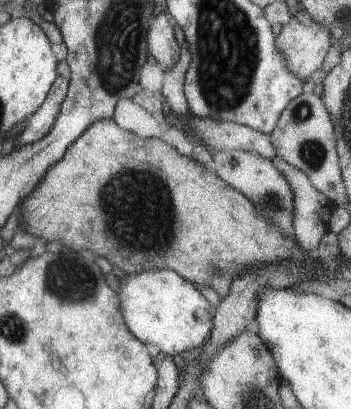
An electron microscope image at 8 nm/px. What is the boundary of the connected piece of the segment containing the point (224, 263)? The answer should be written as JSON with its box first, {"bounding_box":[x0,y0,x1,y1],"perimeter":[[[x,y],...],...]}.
{"bounding_box":[19,119,315,287],"perimeter":[[[113,119],[93,122],[23,198],[19,207],[23,216],[21,230],[25,228],[28,234],[46,243],[58,240],[63,250],[72,256],[78,257],[80,250],[94,246],[94,254],[102,250],[102,254],[108,254],[108,262],[128,274],[171,270],[200,287],[210,287],[217,271],[222,271],[232,282],[260,267],[315,262],[314,255],[306,252],[297,239],[285,235],[276,223],[262,216],[247,196],[226,184],[212,167],[180,154],[161,138],[144,138],[128,132]]]}

